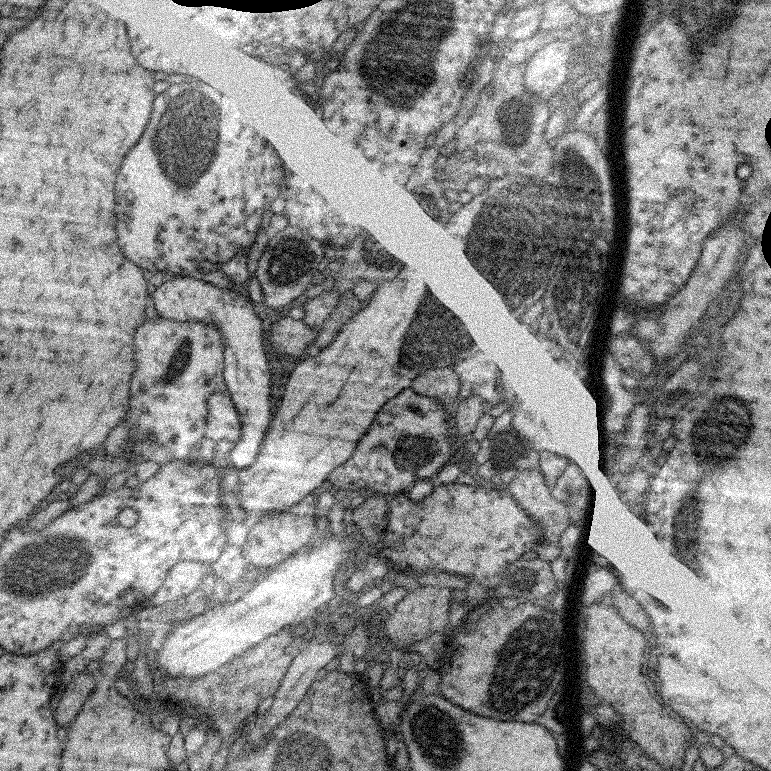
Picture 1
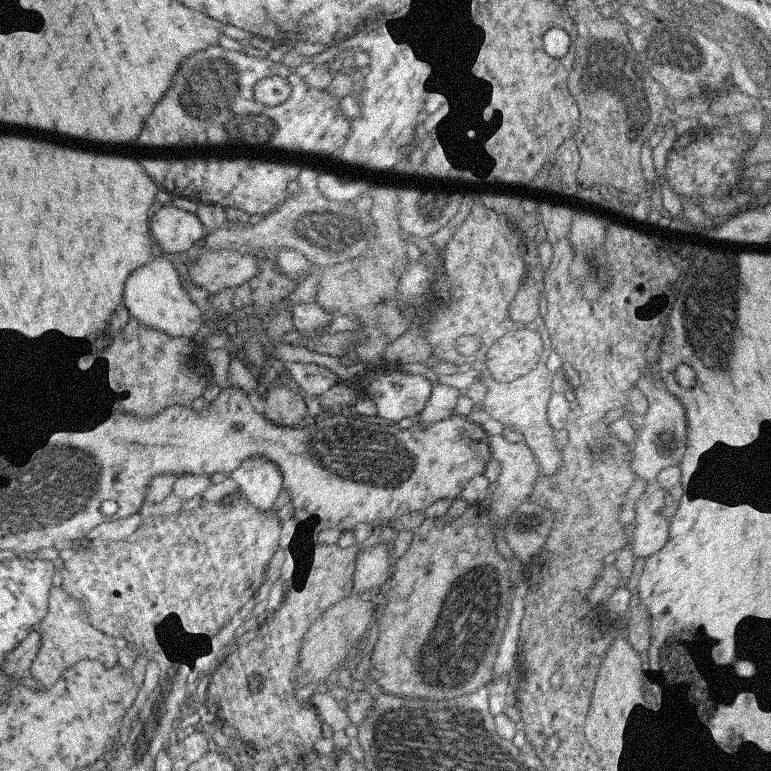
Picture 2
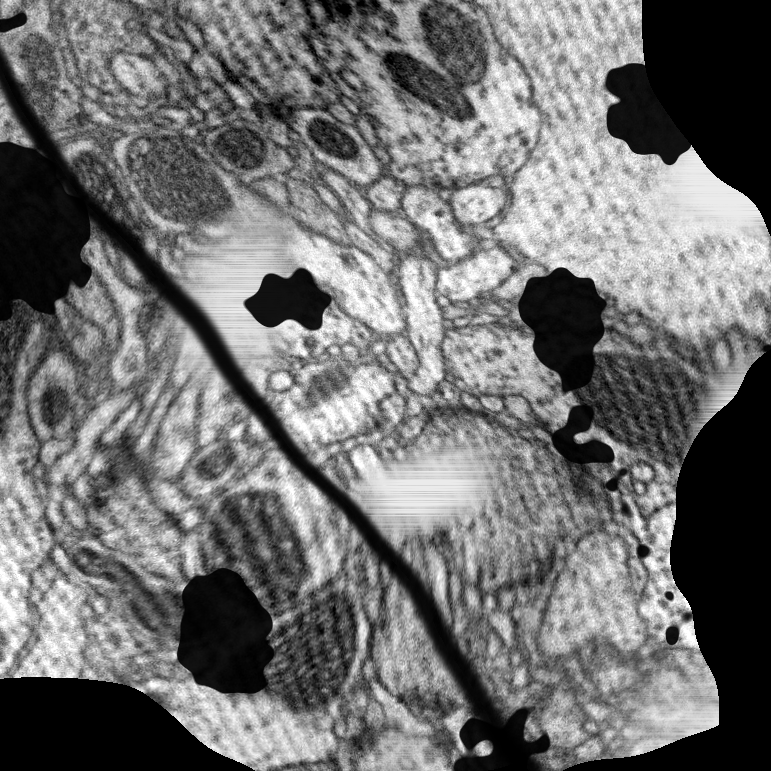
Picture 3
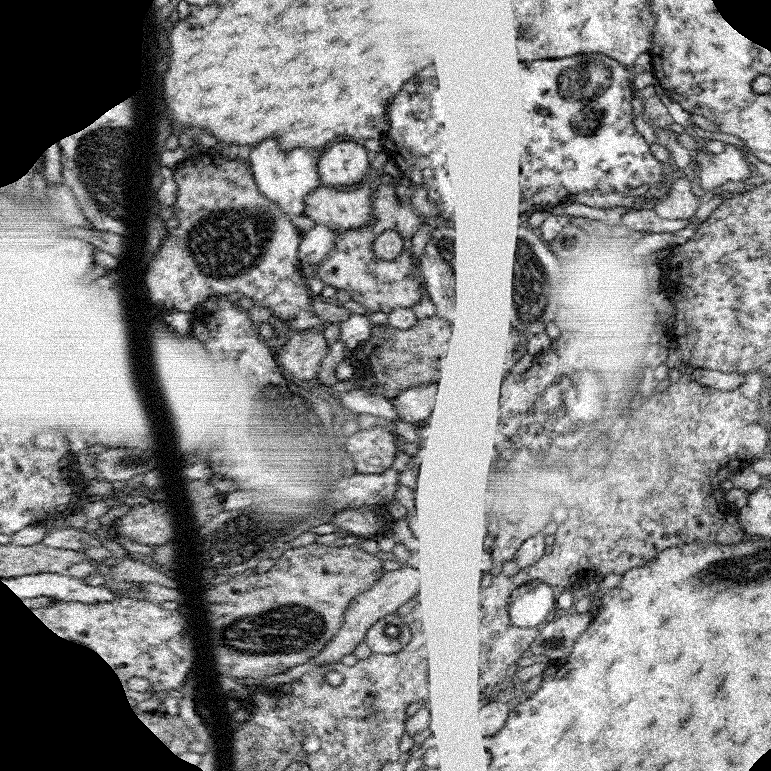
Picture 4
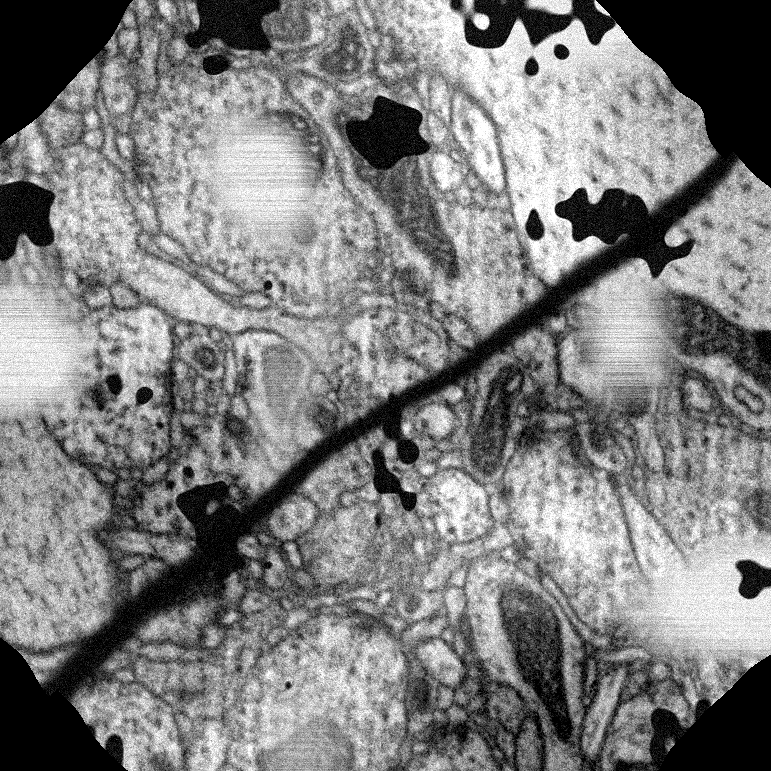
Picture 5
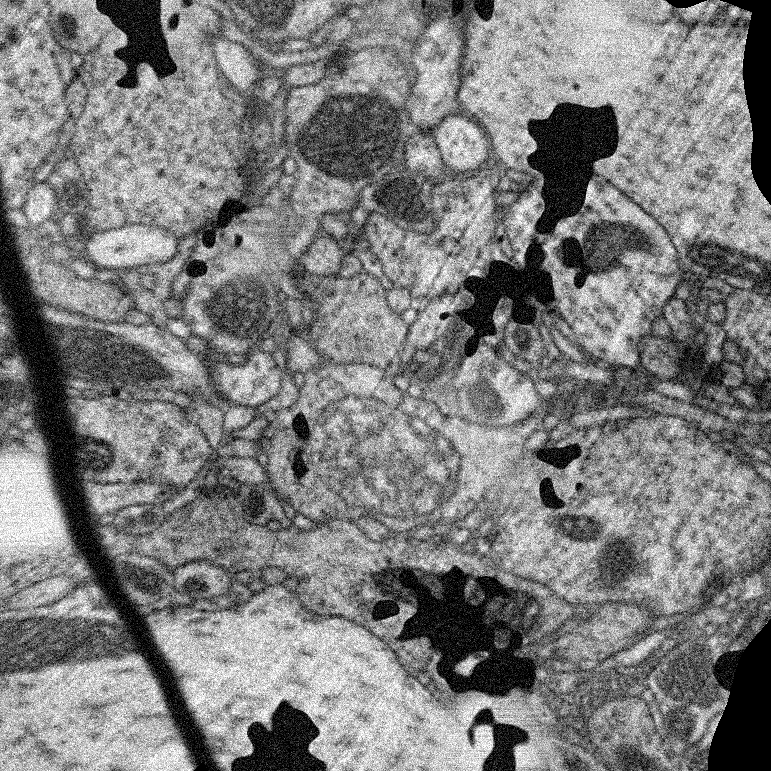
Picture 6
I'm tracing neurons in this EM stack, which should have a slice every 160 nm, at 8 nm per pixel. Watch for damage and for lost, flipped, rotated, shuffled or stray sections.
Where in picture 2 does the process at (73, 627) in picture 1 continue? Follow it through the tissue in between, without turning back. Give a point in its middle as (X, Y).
(33, 486)

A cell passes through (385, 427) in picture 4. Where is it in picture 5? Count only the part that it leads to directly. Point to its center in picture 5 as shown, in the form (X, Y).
(458, 503)

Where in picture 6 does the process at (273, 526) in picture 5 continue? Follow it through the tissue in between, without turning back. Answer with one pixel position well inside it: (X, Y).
(323, 257)

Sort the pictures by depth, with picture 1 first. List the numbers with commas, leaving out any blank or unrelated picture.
1, 3, 2, 4, 6, 5

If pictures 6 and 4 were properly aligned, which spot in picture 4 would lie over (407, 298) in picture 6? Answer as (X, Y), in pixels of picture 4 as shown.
(413, 309)

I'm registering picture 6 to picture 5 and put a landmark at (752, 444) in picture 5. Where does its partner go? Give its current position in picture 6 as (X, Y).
(55, 584)

